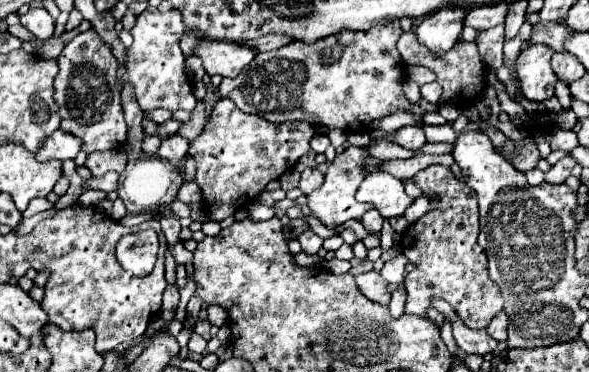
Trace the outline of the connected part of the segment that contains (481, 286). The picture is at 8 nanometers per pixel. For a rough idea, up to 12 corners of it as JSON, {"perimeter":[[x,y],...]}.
{"perimeter":[[447,167],[415,175],[439,207],[401,237],[405,313],[431,297],[469,329],[503,309],[478,245],[475,191]]}

